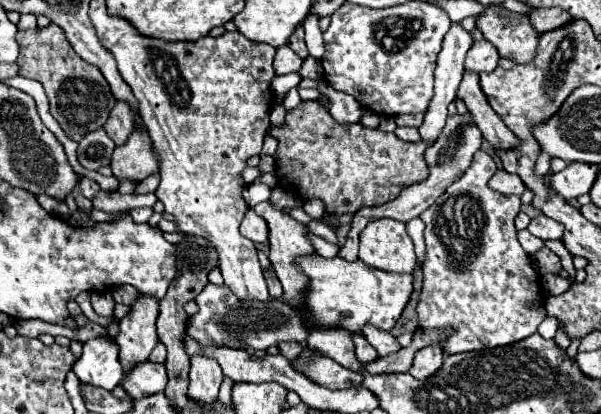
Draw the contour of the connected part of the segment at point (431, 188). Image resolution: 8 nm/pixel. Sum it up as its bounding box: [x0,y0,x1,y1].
[339,114,483,262]

